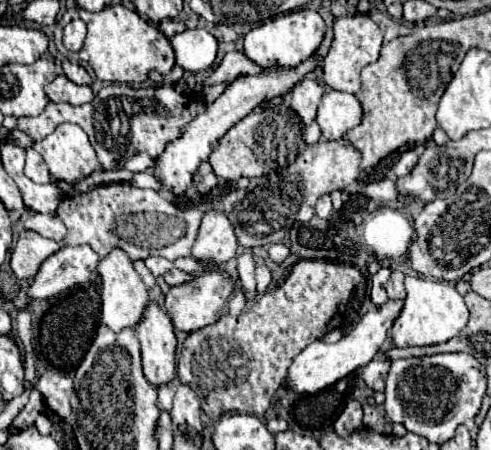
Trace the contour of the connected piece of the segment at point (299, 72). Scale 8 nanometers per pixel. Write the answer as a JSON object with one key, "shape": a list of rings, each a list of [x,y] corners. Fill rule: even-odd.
{"shape":[[[316,56],[308,58],[306,62],[302,62],[296,68],[290,68],[288,72],[262,72],[258,76],[240,76],[236,78],[226,90],[224,94],[208,104],[206,114],[198,116],[190,126],[186,126],[186,130],[182,130],[182,136],[174,142],[170,142],[162,154],[162,158],[156,160],[156,178],[160,178],[160,182],[164,184],[164,190],[170,190],[174,194],[184,194],[190,188],[192,182],[192,174],[198,170],[202,160],[208,160],[210,152],[214,150],[214,146],[218,144],[218,140],[236,124],[240,122],[246,114],[250,114],[254,110],[254,106],[266,98],[274,98],[284,94],[286,90],[292,90],[296,82],[300,82],[310,70],[314,70],[318,66]]]}

